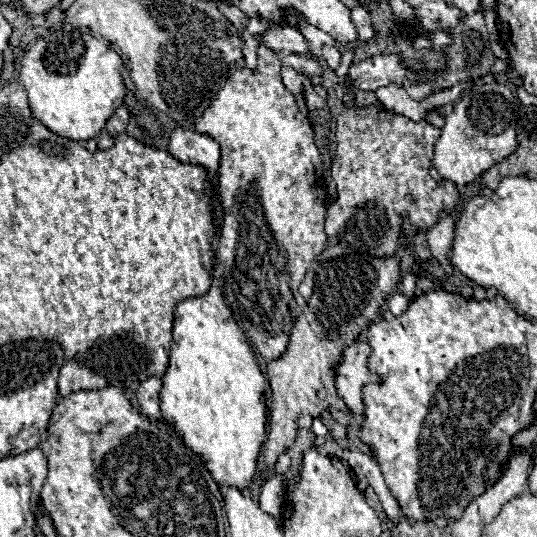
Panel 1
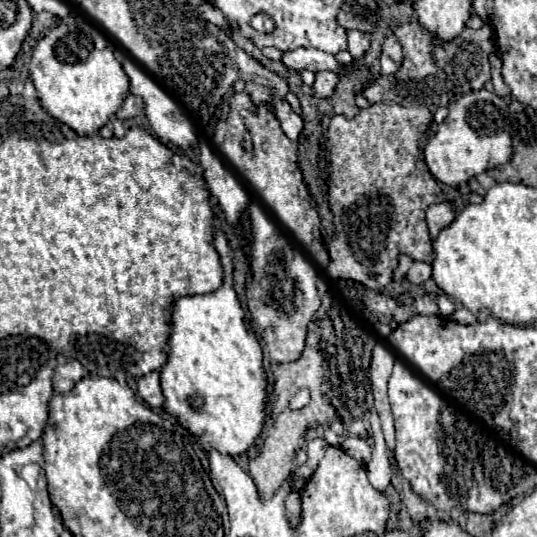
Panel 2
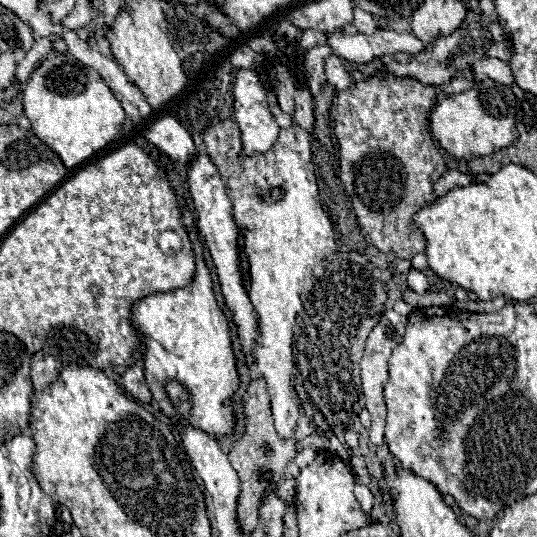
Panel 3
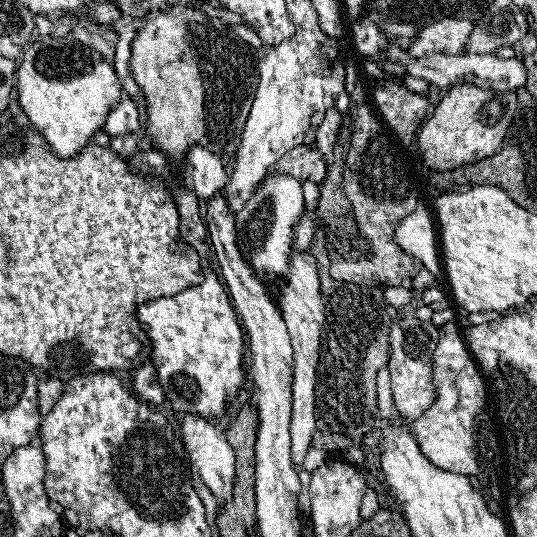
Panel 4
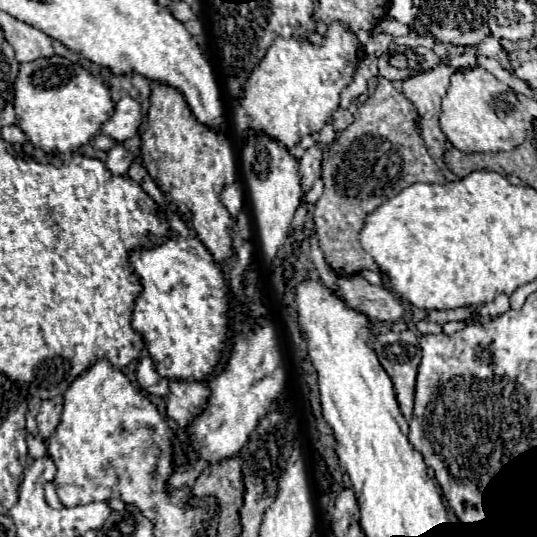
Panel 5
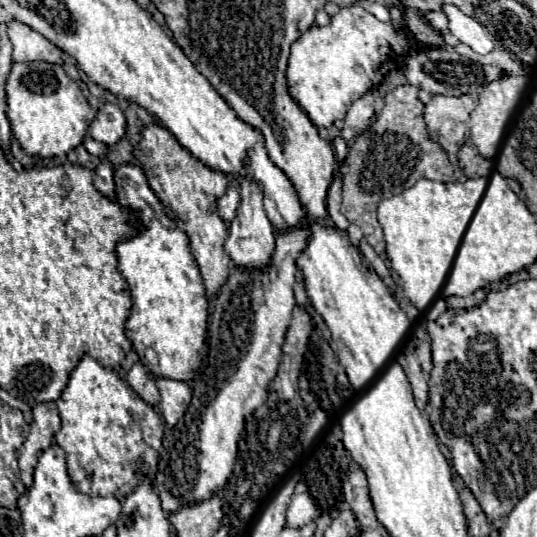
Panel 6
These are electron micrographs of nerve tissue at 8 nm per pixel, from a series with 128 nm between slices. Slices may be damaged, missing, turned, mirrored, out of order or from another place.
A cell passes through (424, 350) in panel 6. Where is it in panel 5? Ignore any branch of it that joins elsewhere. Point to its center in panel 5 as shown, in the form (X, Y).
(399, 353)

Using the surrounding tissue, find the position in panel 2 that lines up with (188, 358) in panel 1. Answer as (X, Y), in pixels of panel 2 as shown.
(197, 358)

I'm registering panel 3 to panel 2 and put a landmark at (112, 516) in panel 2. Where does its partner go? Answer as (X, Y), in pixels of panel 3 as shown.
(104, 514)

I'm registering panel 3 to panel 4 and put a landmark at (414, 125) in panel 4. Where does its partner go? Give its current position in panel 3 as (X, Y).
(433, 113)

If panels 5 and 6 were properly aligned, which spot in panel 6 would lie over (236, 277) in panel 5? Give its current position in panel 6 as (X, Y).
(222, 288)

